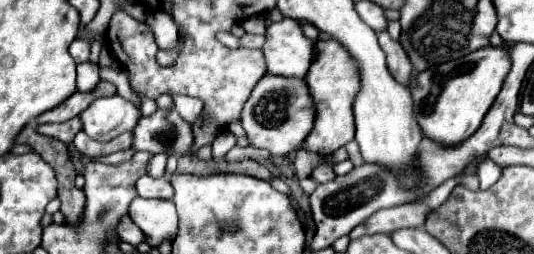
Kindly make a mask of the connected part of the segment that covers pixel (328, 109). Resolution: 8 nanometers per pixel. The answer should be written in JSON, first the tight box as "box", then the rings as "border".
{"box":[304,39,360,155],"border":[[[328,39],[316,43],[316,57],[306,75],[306,81],[316,103],[316,121],[312,133],[304,141],[304,149],[320,155],[330,155],[354,139],[356,127],[352,103],[360,91],[360,71],[354,57],[342,45],[338,45],[336,39]]]}

